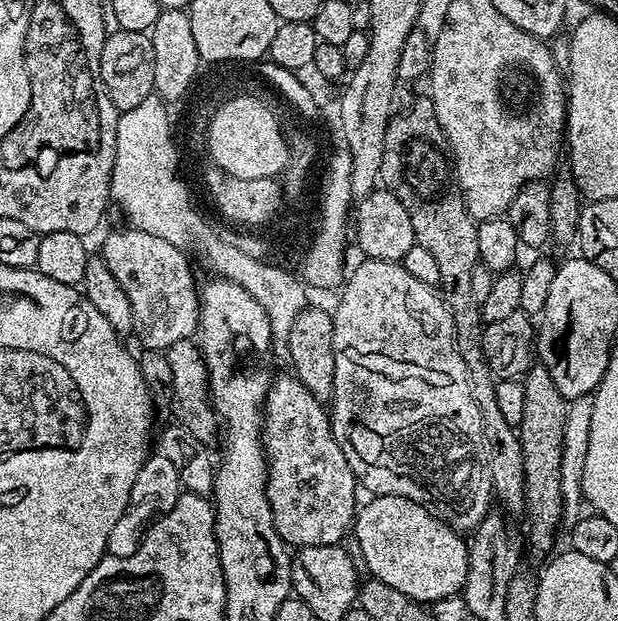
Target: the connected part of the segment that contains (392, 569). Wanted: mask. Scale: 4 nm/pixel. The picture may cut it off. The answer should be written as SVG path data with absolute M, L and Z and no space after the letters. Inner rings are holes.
M377 495L368 498L368 503L358 508L353 524L353 539L359 542L359 551L363 554L363 563L374 578L385 581L385 585L405 593L405 597L415 599L424 605L433 605L437 600L462 592L466 585L469 569L468 544L460 532L432 515L426 507L409 501L405 497Z

